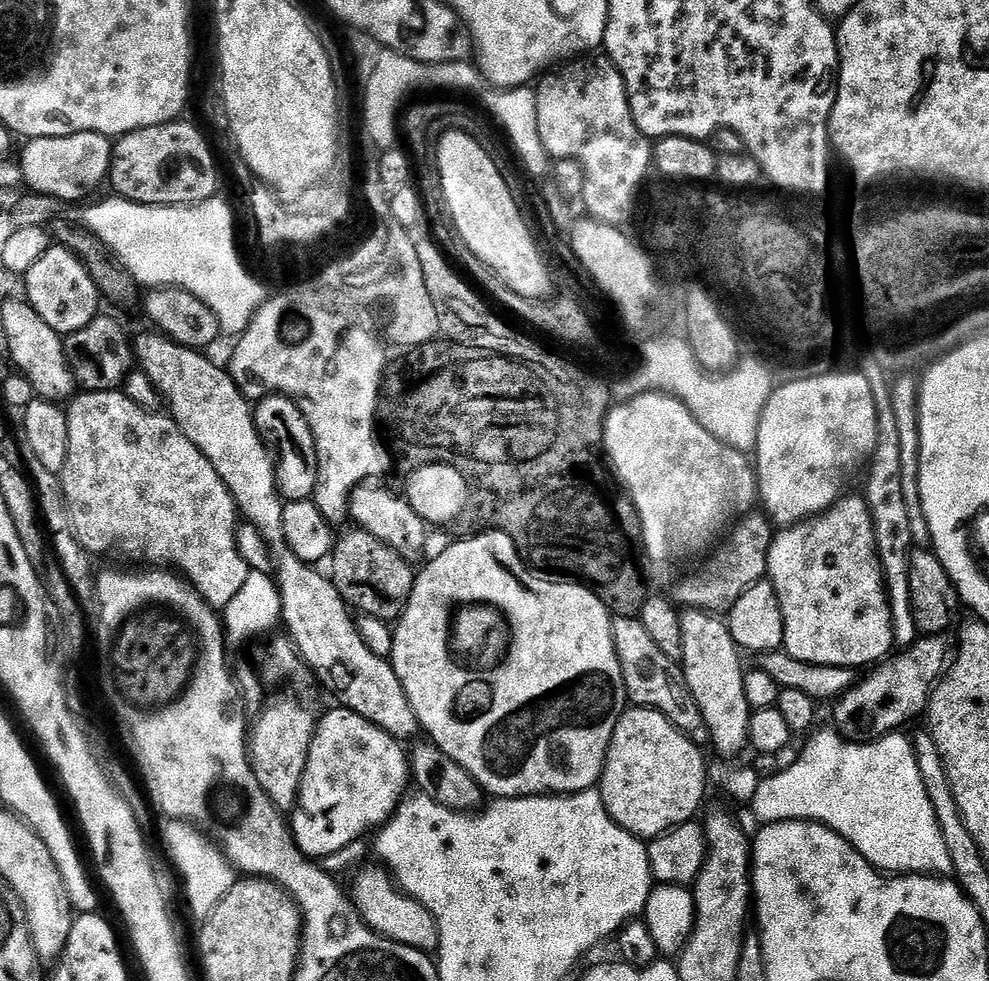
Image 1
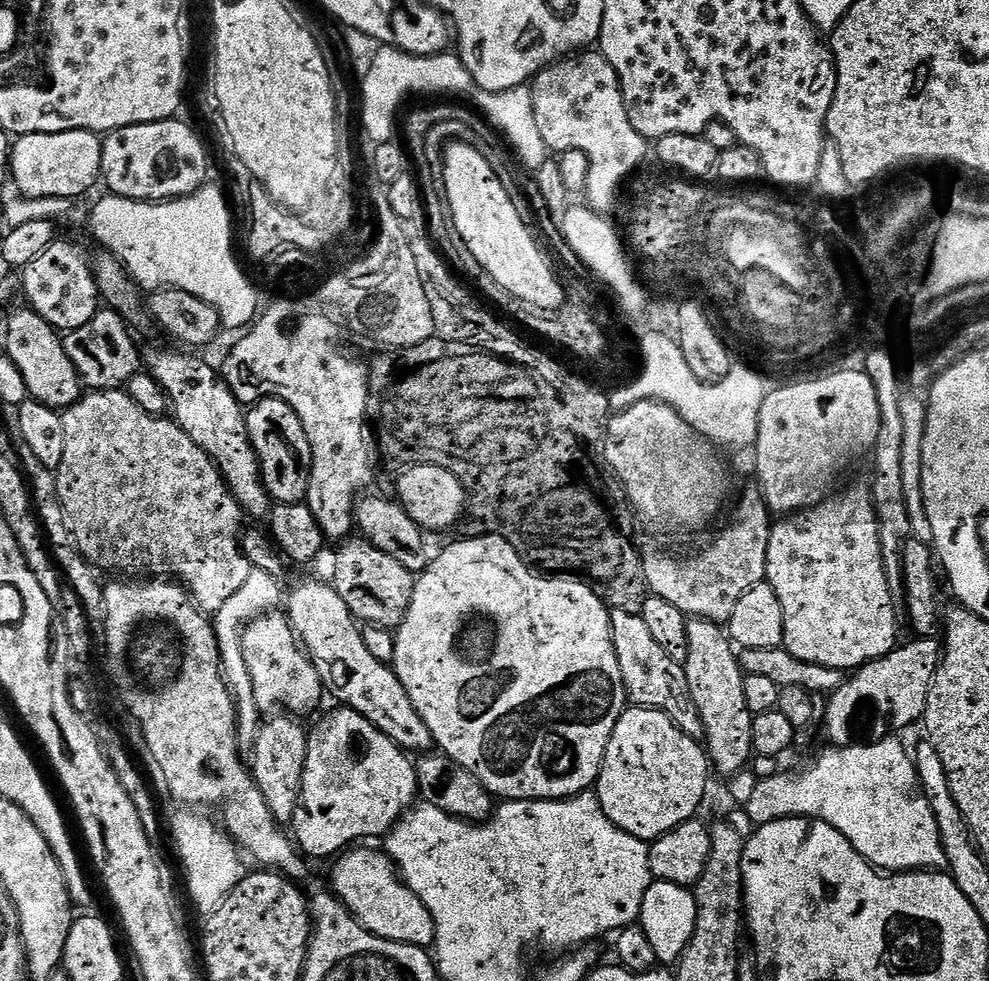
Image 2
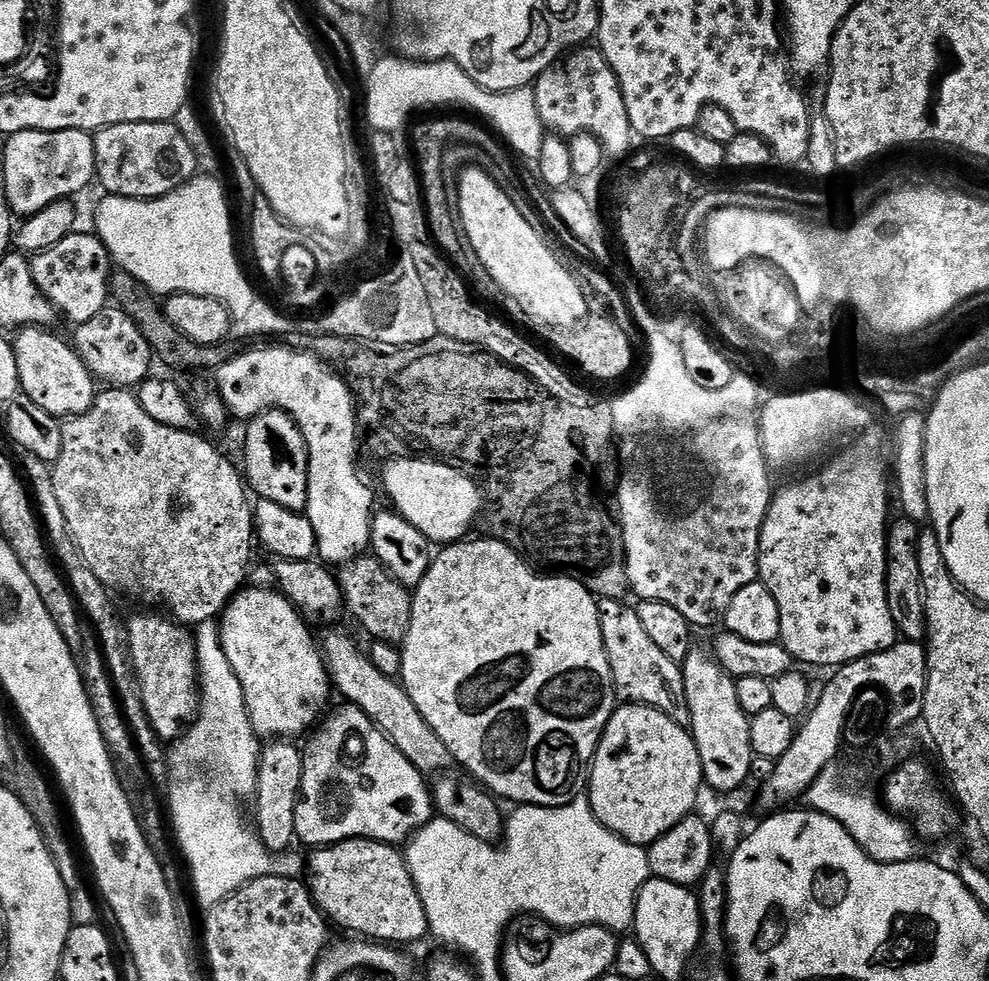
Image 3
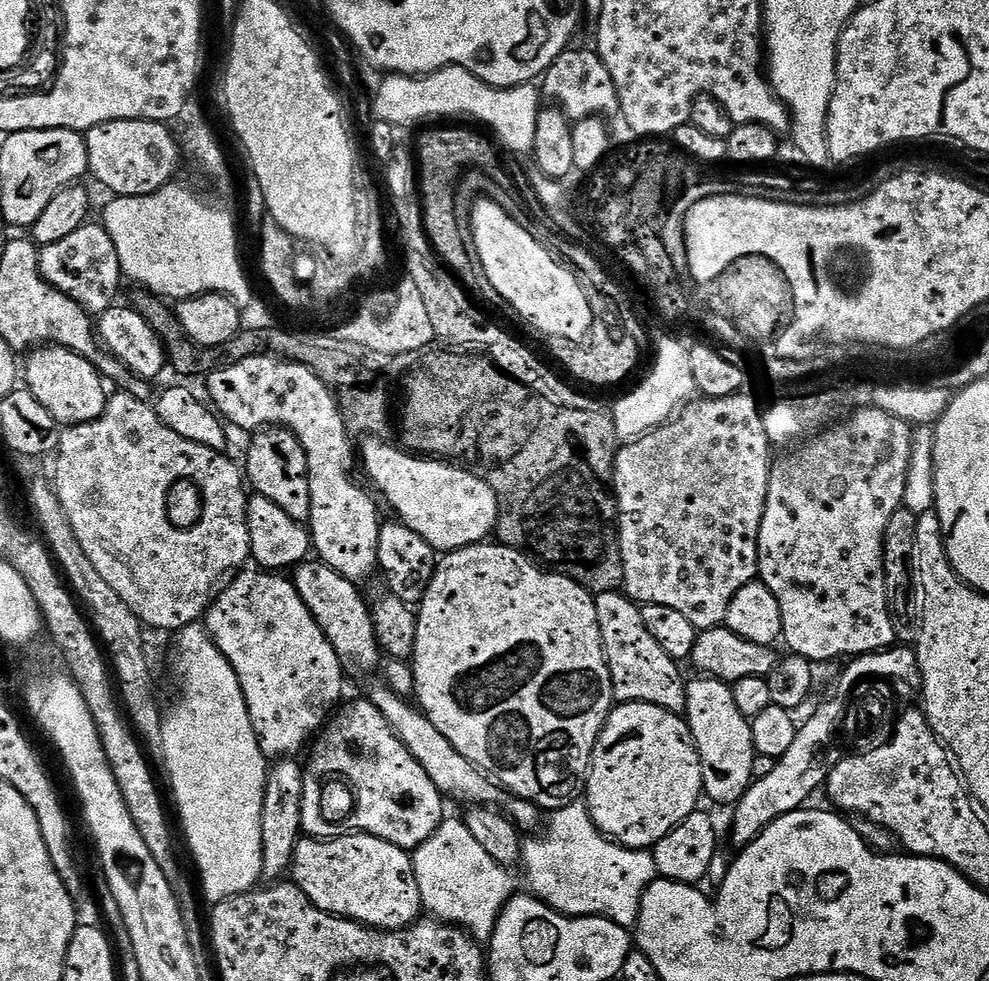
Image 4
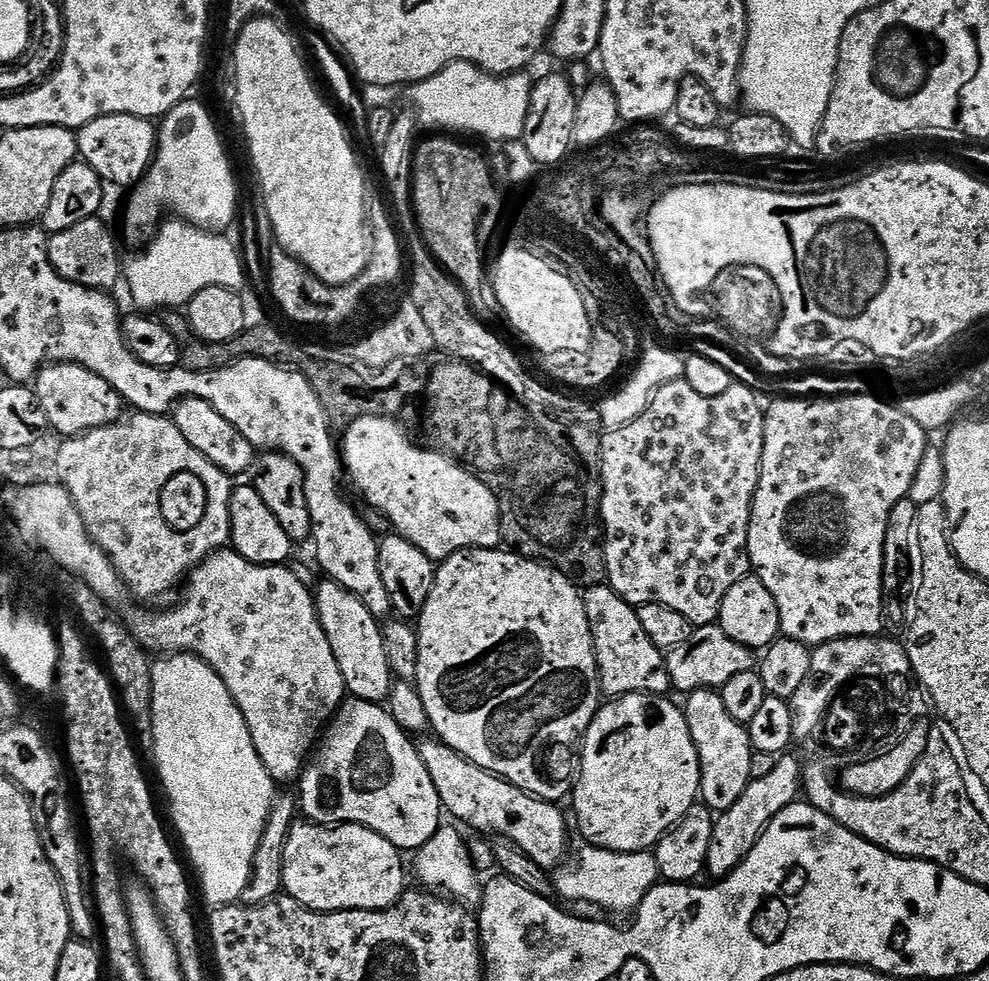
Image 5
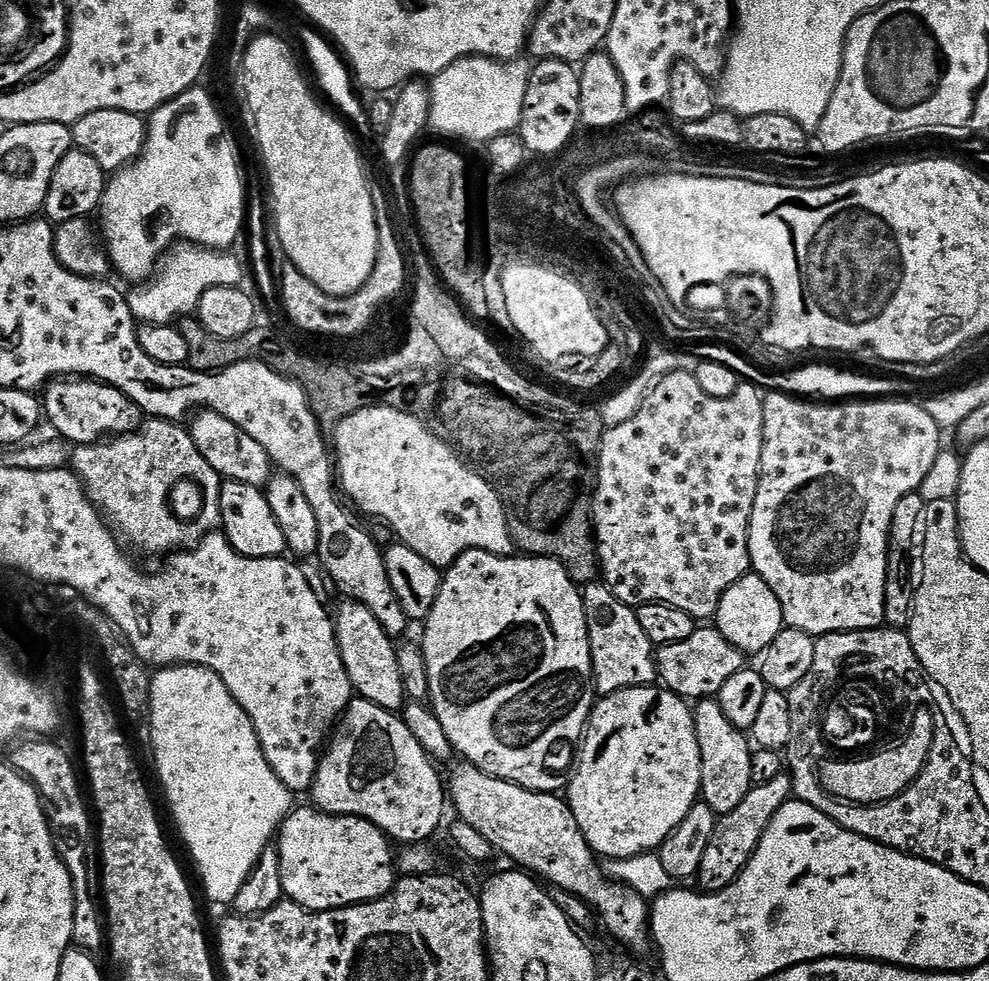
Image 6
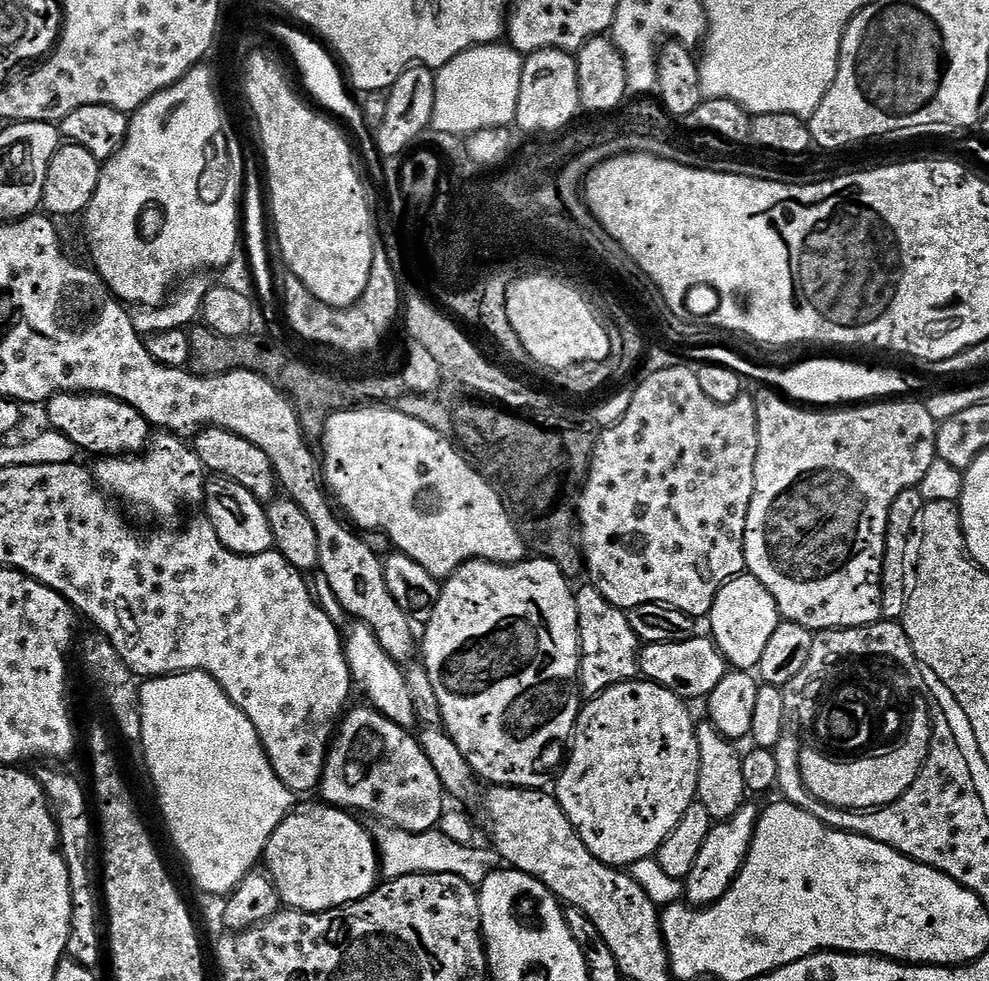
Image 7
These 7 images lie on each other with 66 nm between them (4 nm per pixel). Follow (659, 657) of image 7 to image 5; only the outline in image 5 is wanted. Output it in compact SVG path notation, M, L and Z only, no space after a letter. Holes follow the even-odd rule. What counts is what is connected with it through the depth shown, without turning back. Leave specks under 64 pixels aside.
M714 623L699 625L689 640L667 653L666 663L672 679L672 688L681 694L687 694L703 688L719 690L737 674L753 671L758 660L753 649L742 646L742 642L734 642L734 638L730 638L730 634L726 634L726 630L722 630L719 623Z

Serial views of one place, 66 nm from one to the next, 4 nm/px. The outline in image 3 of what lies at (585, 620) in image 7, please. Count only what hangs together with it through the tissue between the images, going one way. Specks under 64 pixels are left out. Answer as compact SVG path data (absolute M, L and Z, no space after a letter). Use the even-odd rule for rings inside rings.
M600 600L600 625L610 674L614 678L617 701L645 704L666 714L674 722L690 725L690 706L686 698L686 682L681 665L670 662L662 649L646 635L635 607L624 600Z

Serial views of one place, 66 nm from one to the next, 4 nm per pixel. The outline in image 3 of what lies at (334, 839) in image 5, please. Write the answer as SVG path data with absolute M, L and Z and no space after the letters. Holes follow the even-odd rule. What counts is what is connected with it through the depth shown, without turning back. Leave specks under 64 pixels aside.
M343 840L341 844L329 844L326 848L315 849L311 855L306 883L317 908L333 925L341 924L357 937L372 942L387 942L392 946L416 944L424 935L429 935L426 906L422 906L422 898L414 886L405 853L399 847L377 840Z

